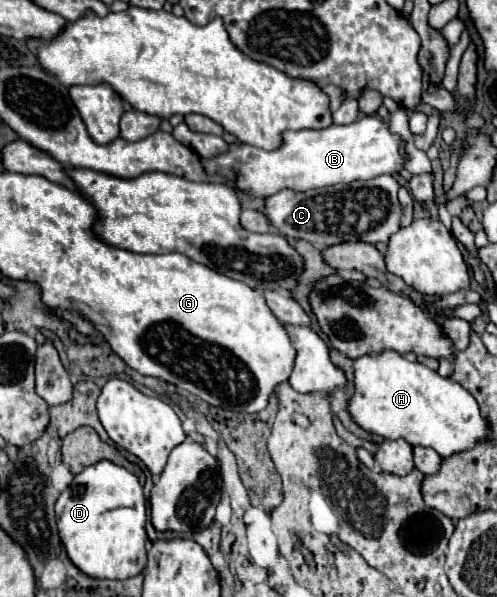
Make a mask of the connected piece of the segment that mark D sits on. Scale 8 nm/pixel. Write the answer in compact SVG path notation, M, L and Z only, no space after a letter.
M111 461L85 467L55 503L59 537L69 559L85 575L97 579L129 579L145 569L145 511L143 487L135 473Z

